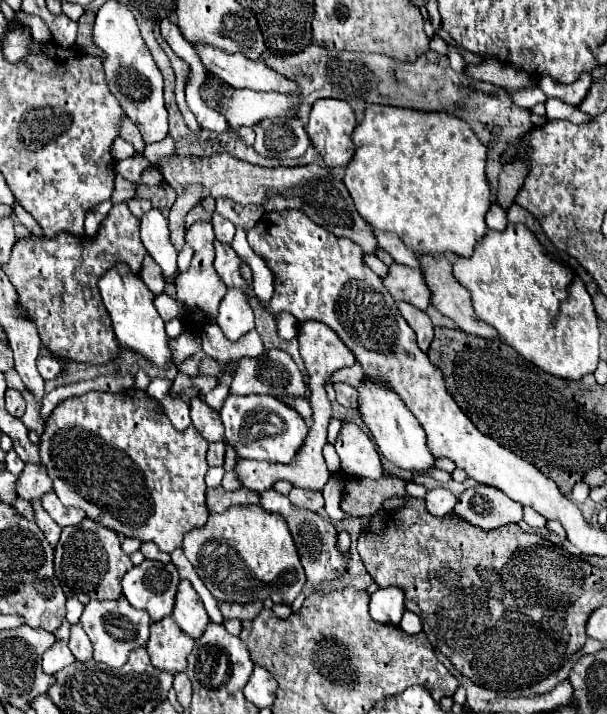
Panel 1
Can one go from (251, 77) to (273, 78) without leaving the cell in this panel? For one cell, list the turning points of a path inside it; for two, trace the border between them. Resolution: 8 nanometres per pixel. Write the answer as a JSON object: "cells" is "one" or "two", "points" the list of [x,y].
{"cells":"one","points":[[262,78]]}

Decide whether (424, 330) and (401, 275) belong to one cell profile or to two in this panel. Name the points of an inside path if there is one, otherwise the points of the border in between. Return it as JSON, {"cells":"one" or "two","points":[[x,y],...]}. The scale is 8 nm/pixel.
{"cells":"two","points":[[397,303],[401,301],[408,302],[408,304],[411,304],[412,306],[414,306],[414,308],[419,308],[420,310],[426,311]]}

